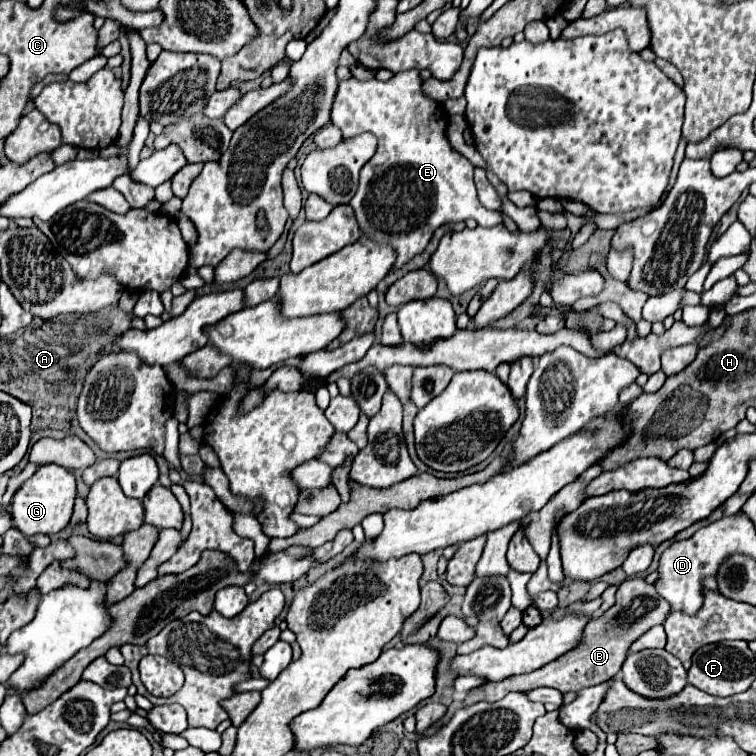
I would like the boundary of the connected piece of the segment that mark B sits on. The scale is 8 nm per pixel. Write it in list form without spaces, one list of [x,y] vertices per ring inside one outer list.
[[[642,578],[624,580],[616,592],[616,604],[608,612],[604,612],[602,616],[592,618],[588,622],[588,626],[584,630],[584,640],[578,648],[566,652],[558,660],[554,660],[554,662],[550,662],[530,674],[510,676],[508,680],[488,682],[480,688],[474,688],[468,692],[464,704],[468,706],[468,704],[474,704],[480,700],[496,702],[496,700],[502,700],[508,692],[526,692],[526,690],[534,690],[540,686],[550,686],[560,692],[570,692],[570,690],[578,692],[588,686],[608,682],[620,672],[620,666],[626,660],[626,652],[628,652],[630,644],[636,638],[640,638],[644,632],[648,632],[652,626],[662,624],[668,614],[670,614],[670,604],[656,592],[654,586],[646,584]]]

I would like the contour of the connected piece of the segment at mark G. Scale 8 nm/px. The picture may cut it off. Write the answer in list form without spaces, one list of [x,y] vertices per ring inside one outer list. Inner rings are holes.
[[[44,464],[14,494],[12,506],[10,506],[12,526],[16,530],[20,530],[24,536],[58,534],[70,522],[74,498],[76,498],[76,478],[74,478],[74,474],[70,470],[58,466],[58,464]]]

